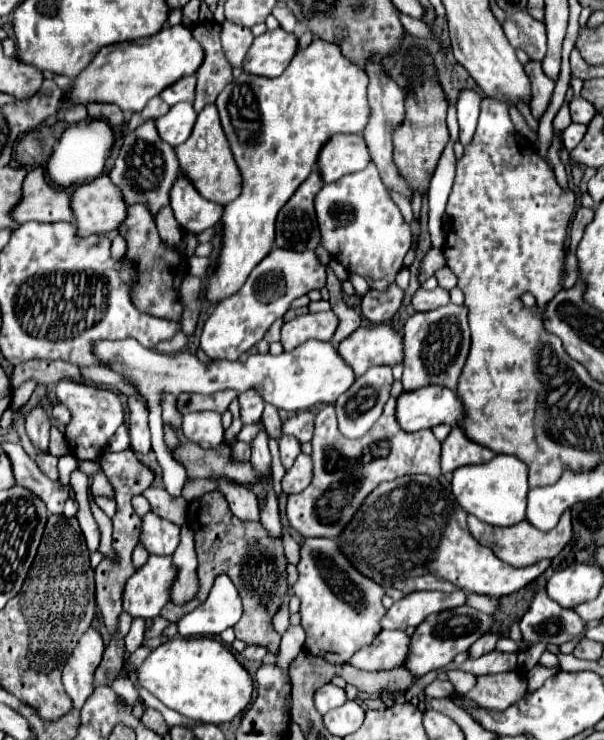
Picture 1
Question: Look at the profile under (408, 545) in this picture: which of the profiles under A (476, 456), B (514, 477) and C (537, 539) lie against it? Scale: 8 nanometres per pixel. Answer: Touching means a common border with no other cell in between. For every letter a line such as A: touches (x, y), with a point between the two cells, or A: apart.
A: touches (442, 484)
B: touches (457, 502)
C: touches (495, 554)

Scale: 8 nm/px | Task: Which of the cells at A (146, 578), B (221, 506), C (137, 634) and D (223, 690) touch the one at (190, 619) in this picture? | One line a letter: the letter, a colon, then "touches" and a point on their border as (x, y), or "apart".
A: apart
B: touches (209, 592)
C: apart
D: touches (198, 636)

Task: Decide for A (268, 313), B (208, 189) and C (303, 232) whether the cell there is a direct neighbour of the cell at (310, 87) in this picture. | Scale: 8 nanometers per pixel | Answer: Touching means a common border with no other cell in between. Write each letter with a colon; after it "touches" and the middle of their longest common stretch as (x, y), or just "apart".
A: touches (247, 277)
B: touches (231, 153)
C: touches (285, 204)

